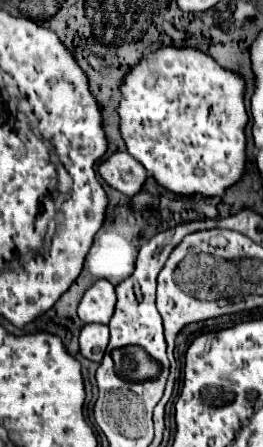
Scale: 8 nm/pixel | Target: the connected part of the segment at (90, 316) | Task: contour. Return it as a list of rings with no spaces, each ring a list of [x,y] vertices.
[[[98,279],[82,297],[78,305],[78,317],[82,323],[108,323],[116,305],[114,285]]]

